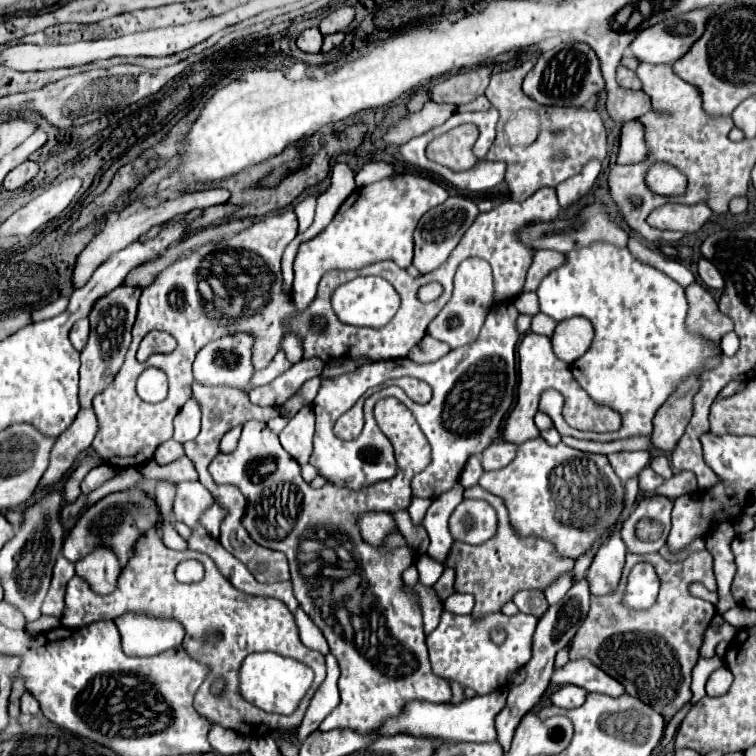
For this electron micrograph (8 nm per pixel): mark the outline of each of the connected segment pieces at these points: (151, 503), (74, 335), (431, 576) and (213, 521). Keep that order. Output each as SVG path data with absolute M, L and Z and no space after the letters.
M140 480L136 486L132 486L128 490L108 494L102 500L98 500L96 504L92 504L90 508L86 508L84 514L80 514L80 518L68 530L68 536L62 546L64 558L68 558L70 562L78 562L80 558L92 554L98 548L110 548L118 556L120 568L124 568L128 564L130 556L134 554L138 540L150 528L160 528L160 524L162 524L160 508L158 508L154 496L150 496L146 490L142 490L142 484L144 484L144 480Z
M88 318L78 320L78 322L72 326L72 330L70 330L70 340L72 340L72 346L74 346L78 352L86 346L86 340L88 340L88 330L90 330L90 326L88 326Z
M418 554L416 568L420 572L420 582L424 582L426 586L434 586L438 582L438 578L442 576L442 572L444 572L444 564L436 562L428 554Z
M214 502L214 504L202 514L200 522L204 524L204 528L206 528L208 534L210 534L210 528L220 528L220 524L222 524L224 518L226 518L226 510L224 510L218 502Z

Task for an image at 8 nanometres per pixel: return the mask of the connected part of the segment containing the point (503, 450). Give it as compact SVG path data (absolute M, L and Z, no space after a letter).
M494 442L492 446L488 446L488 450L484 450L482 454L482 462L484 462L484 470L498 470L504 468L506 464L510 464L516 456L518 444L512 442Z

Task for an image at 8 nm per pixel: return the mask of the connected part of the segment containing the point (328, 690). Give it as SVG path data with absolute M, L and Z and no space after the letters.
M332 652L326 654L326 670L328 670L326 680L318 688L318 692L314 694L314 698L312 698L312 702L308 706L308 712L304 716L304 722L300 724L298 742L304 740L308 734L312 734L322 724L322 720L340 704L340 692L338 692L340 666L338 666L338 660L334 658Z

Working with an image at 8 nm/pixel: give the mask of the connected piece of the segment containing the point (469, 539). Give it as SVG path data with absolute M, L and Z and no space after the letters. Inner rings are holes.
M462 500L450 516L450 534L458 542L466 544L484 544L496 534L496 512L484 500ZM470 514L474 518L474 526L470 530L464 528L462 518Z

